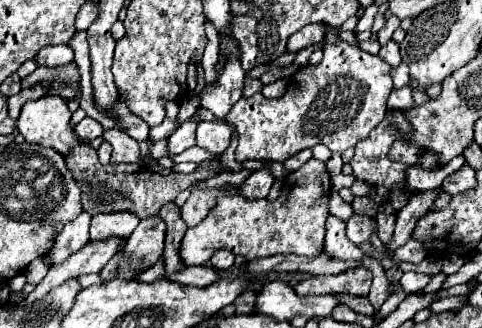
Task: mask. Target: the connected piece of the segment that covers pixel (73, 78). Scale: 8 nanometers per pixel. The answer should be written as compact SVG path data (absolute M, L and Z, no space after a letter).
M75 62L65 64L65 66L57 66L57 68L37 68L21 84L23 84L23 88L29 88L35 82L53 80L53 78L55 78L55 82L53 82L51 94L59 94L59 96L69 98L69 100L79 94L79 70L77 70Z

